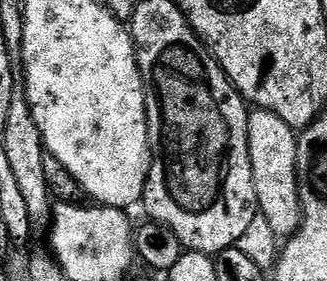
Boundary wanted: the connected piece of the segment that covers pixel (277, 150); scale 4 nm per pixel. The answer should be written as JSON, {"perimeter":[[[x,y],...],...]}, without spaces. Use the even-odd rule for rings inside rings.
{"perimeter":[[[257,107],[249,110],[248,147],[252,163],[252,179],[256,183],[257,212],[268,219],[268,227],[279,239],[289,239],[301,221],[301,205],[298,199],[298,172],[296,151],[298,138],[295,126],[284,123],[272,111]]]}

